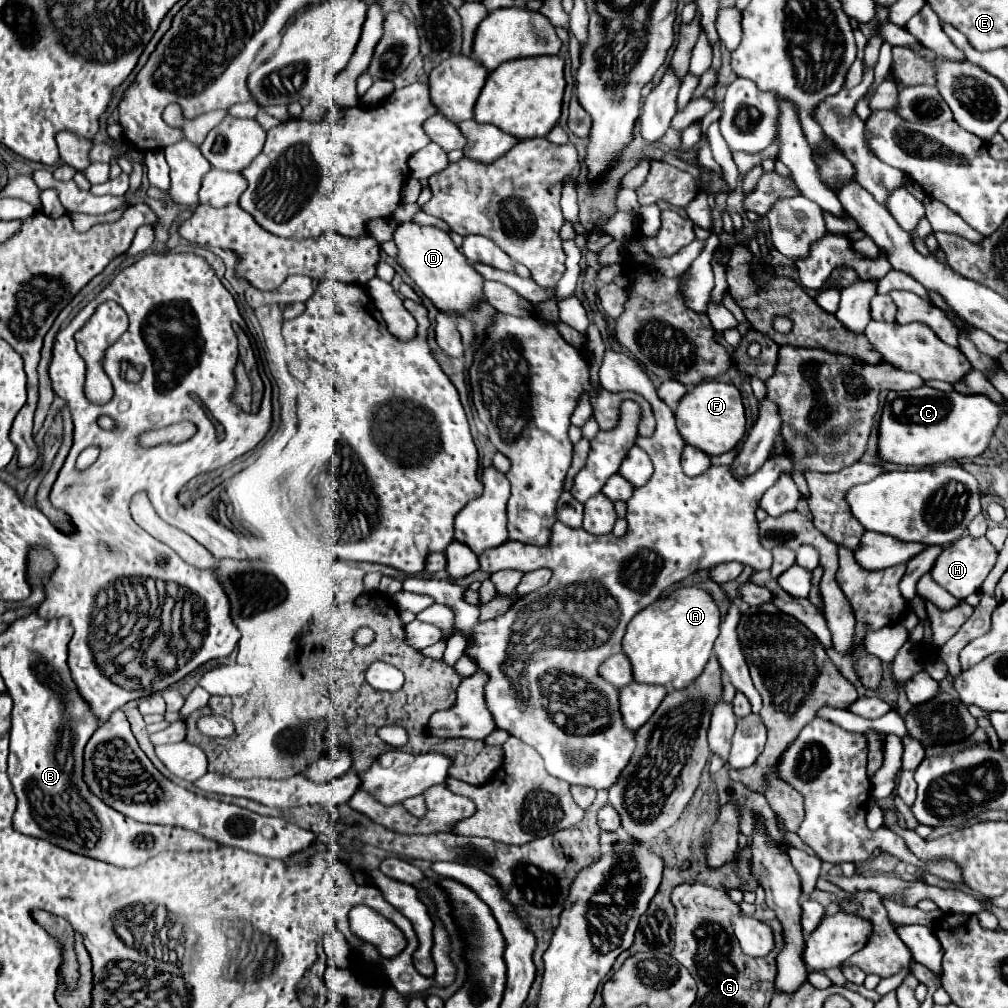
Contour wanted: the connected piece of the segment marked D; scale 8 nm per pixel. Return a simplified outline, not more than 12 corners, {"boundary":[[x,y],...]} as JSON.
{"boundary":[[435,226],[393,232],[397,264],[449,314],[483,300],[483,278]]}

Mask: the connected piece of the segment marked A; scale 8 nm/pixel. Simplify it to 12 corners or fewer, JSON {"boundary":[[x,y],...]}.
{"boundary":[[677,588],[627,626],[635,682],[687,688],[719,636],[719,608]]}

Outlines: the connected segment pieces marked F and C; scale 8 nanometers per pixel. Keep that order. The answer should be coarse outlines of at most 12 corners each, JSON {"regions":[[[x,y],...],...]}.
{"regions":[[[707,380],[675,408],[683,440],[731,452],[747,424],[741,392]],[[889,392],[879,456],[981,456],[1003,410],[983,394]]]}

